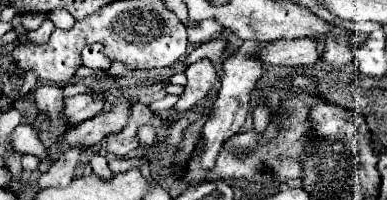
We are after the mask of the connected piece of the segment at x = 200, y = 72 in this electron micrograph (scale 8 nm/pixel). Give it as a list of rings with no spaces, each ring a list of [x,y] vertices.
[[[205,58],[205,60],[199,60],[191,66],[187,66],[185,70],[185,76],[187,76],[187,84],[185,84],[185,90],[183,94],[179,96],[179,102],[175,104],[175,110],[181,114],[181,112],[187,112],[189,108],[193,108],[201,98],[205,98],[209,94],[209,90],[213,88],[215,80],[217,80],[217,72],[213,68],[213,64]]]

